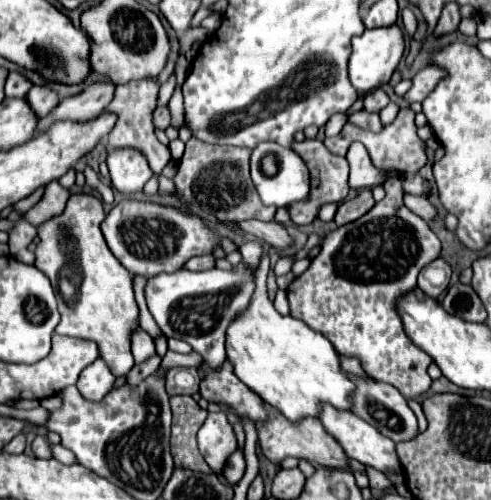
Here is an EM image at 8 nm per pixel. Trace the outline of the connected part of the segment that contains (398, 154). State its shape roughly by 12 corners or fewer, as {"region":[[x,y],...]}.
{"region":[[409,107],[381,133],[347,123],[325,139],[335,155],[359,141],[375,167],[417,173],[425,143],[417,137]]}

